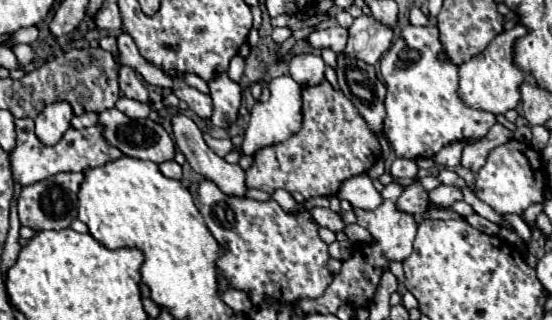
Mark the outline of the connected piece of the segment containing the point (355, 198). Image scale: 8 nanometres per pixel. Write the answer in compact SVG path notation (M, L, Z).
M363 174L349 178L337 192L337 198L347 200L353 208L361 210L375 210L383 202L383 196L373 188L371 180L365 180Z

